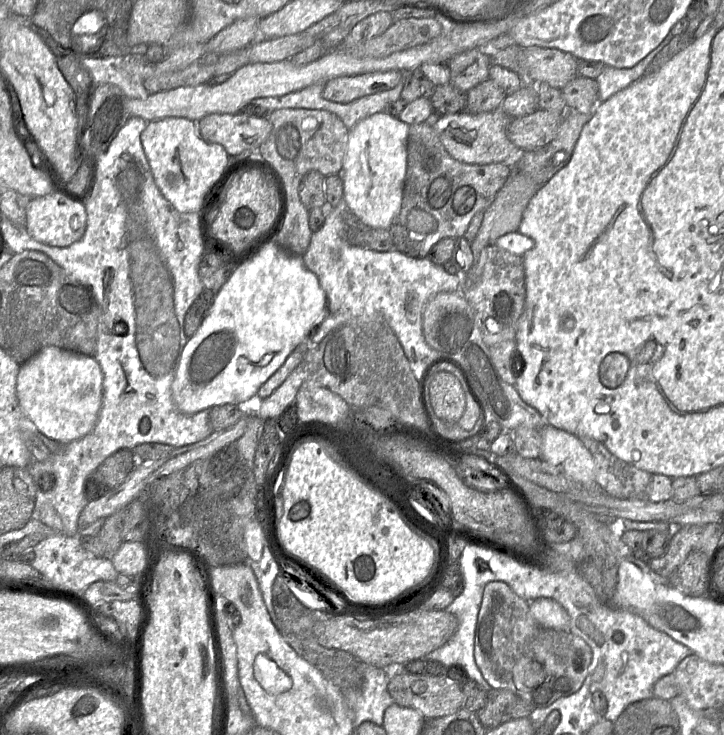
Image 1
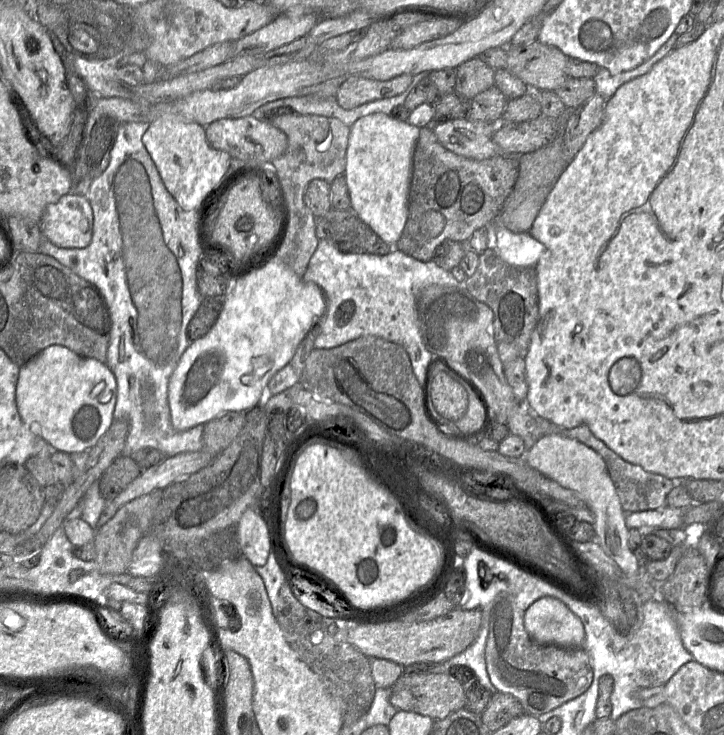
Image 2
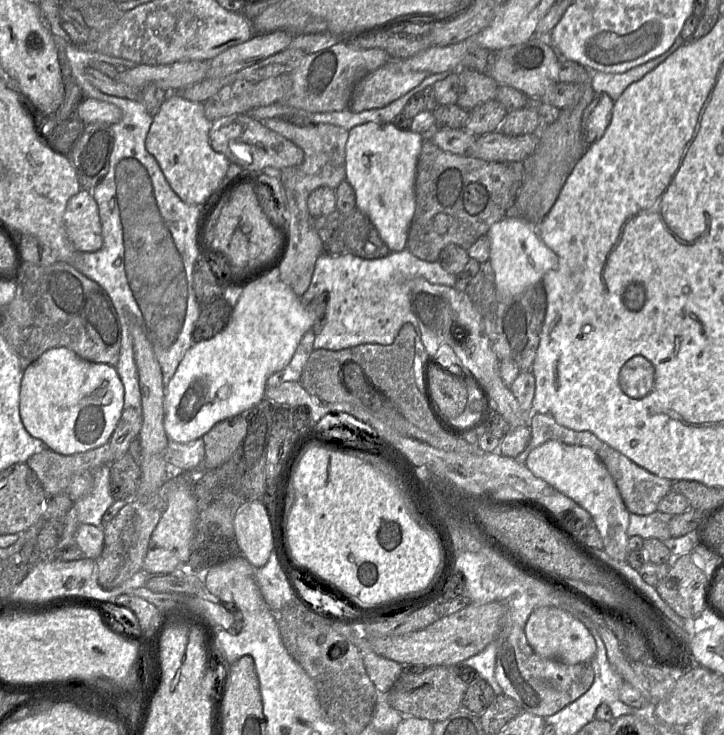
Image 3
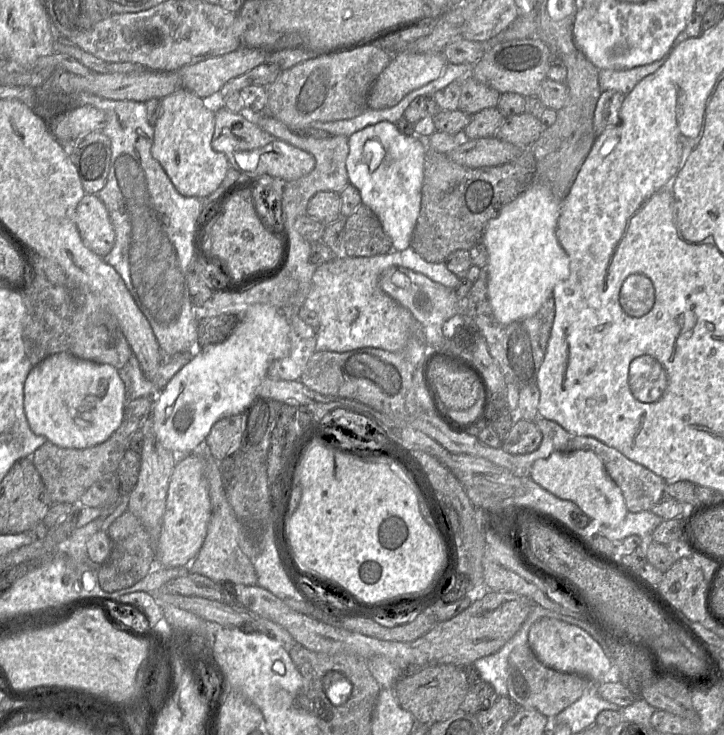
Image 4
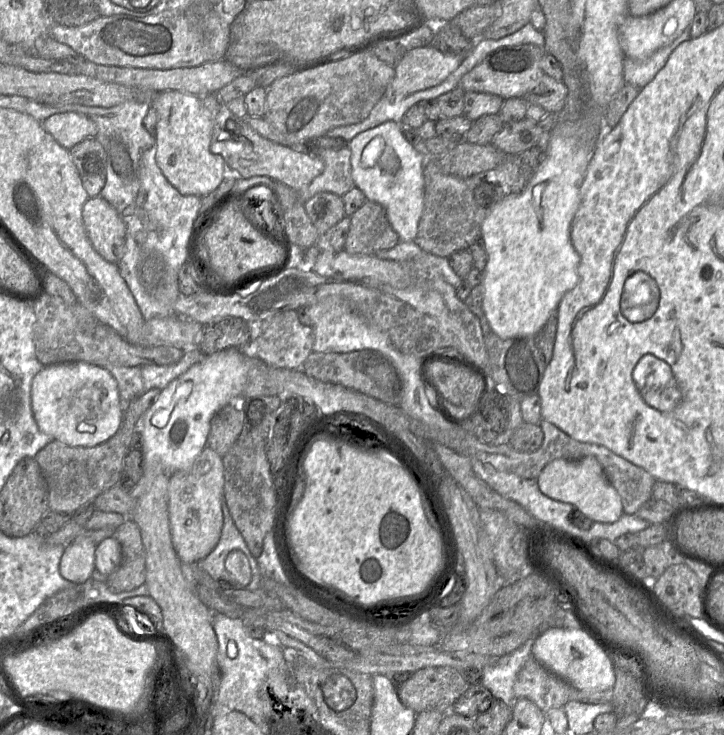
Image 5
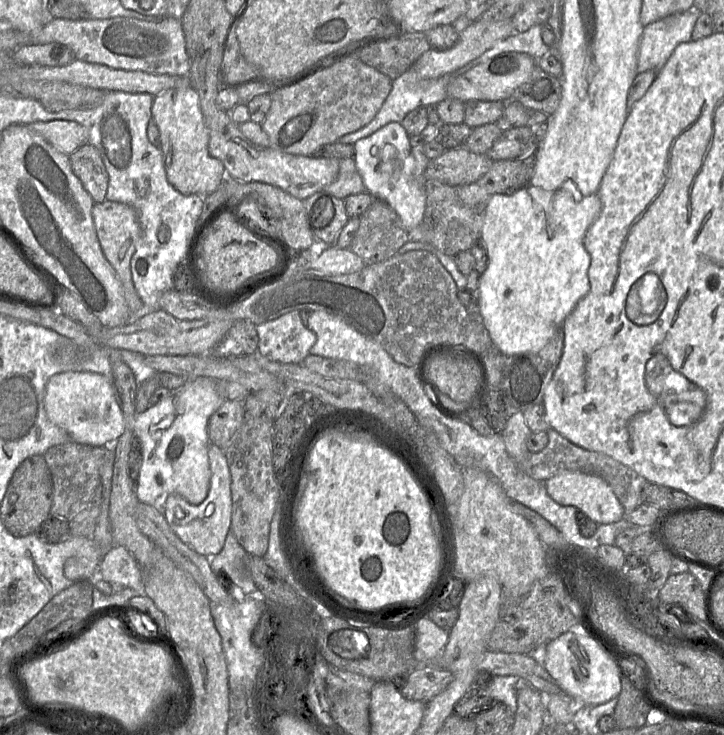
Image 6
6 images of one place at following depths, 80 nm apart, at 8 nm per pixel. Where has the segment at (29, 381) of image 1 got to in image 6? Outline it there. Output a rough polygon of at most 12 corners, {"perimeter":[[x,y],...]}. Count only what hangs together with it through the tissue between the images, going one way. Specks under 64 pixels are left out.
{"perimeter":[[62,372],[45,389],[48,419],[71,441],[114,444],[122,409],[104,376]]}

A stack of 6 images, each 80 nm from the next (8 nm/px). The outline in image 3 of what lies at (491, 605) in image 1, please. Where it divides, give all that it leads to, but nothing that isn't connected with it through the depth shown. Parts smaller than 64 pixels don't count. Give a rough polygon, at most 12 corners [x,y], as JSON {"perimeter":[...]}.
{"perimeter":[[511,612],[494,675],[522,712],[545,718],[585,694],[590,662],[537,655]]}

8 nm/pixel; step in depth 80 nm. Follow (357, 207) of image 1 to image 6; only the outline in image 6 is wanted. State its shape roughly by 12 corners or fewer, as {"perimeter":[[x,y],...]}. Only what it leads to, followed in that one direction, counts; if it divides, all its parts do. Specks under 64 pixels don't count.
{"perimeter":[[391,122],[354,144],[366,191],[409,232],[426,190],[403,125]]}

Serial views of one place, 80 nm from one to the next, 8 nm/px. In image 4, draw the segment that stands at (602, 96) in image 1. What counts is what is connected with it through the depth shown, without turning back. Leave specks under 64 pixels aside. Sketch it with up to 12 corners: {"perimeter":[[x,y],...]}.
{"perimeter":[[682,31],[670,51],[653,63],[631,69],[600,70],[602,90],[627,95],[656,72],[687,39]]}

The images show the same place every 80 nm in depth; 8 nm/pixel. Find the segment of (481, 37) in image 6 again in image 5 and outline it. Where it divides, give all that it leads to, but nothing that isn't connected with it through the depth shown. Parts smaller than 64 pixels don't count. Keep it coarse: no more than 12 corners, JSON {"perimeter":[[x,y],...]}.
{"perimeter":[[411,49],[384,96],[399,102],[436,86],[464,57]]}

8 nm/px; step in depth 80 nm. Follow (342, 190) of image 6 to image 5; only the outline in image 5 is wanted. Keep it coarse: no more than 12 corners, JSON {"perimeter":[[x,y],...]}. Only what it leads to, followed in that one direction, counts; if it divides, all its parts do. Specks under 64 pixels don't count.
{"perimeter":[[315,148],[323,172],[298,190],[302,202],[320,192],[342,197],[355,187],[351,151]]}

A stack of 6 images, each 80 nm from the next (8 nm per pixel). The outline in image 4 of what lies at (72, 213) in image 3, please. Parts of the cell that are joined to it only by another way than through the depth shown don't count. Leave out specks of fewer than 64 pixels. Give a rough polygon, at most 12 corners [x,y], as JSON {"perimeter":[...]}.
{"perimeter":[[96,194],[76,208],[79,233],[105,257],[115,243],[109,212]]}

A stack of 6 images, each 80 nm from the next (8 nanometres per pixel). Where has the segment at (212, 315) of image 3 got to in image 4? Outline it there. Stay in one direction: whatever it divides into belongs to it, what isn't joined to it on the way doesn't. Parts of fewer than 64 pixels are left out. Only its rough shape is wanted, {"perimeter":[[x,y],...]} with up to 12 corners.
{"perimeter":[[243,315],[197,317],[198,346],[226,341]]}

